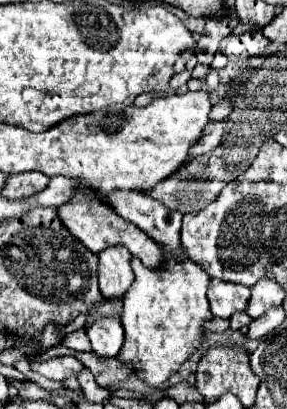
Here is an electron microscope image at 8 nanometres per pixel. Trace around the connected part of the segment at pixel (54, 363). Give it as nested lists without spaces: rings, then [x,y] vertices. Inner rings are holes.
[[[57,357],[45,363],[31,363],[31,369],[39,375],[55,381],[65,381],[69,377],[79,377],[79,373],[85,369],[85,365],[77,357]]]

